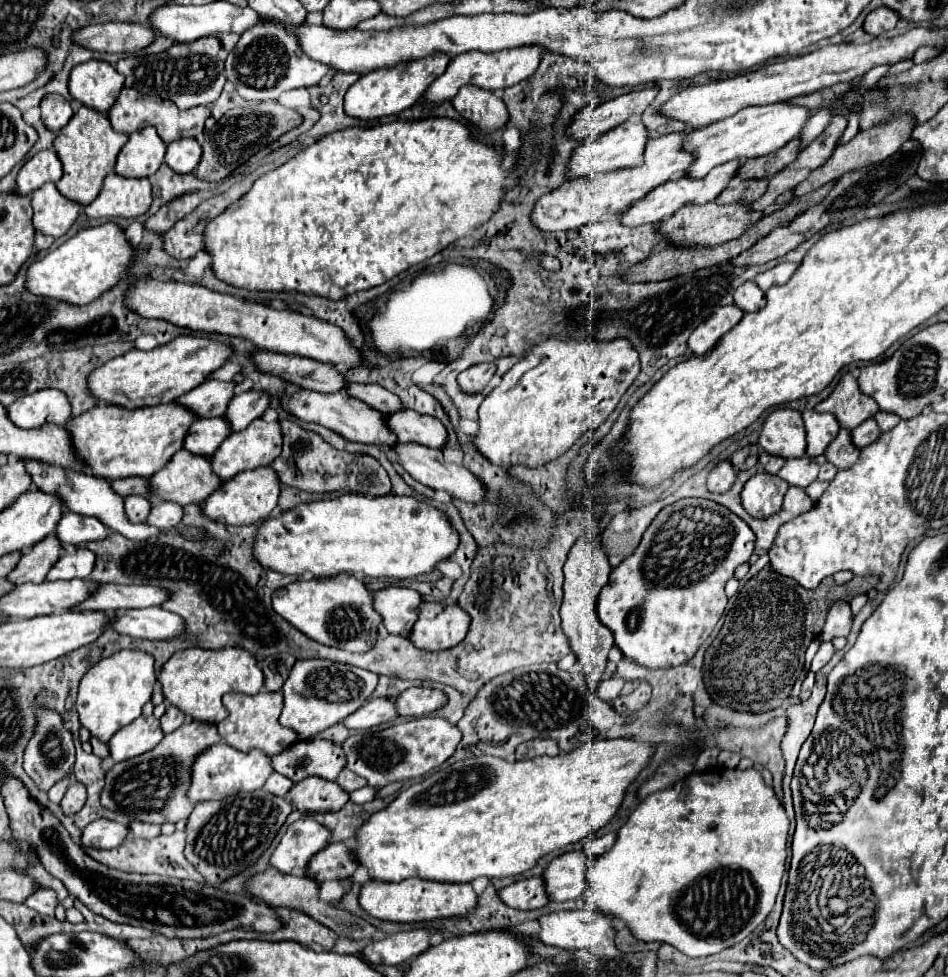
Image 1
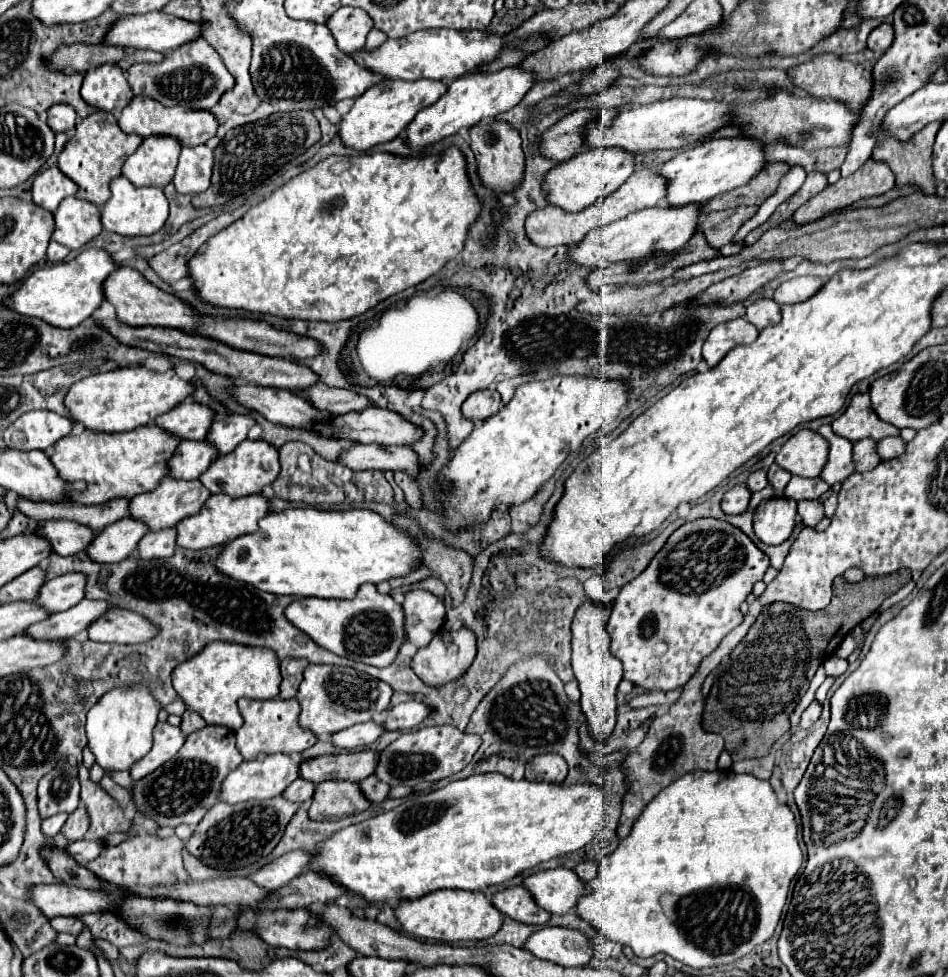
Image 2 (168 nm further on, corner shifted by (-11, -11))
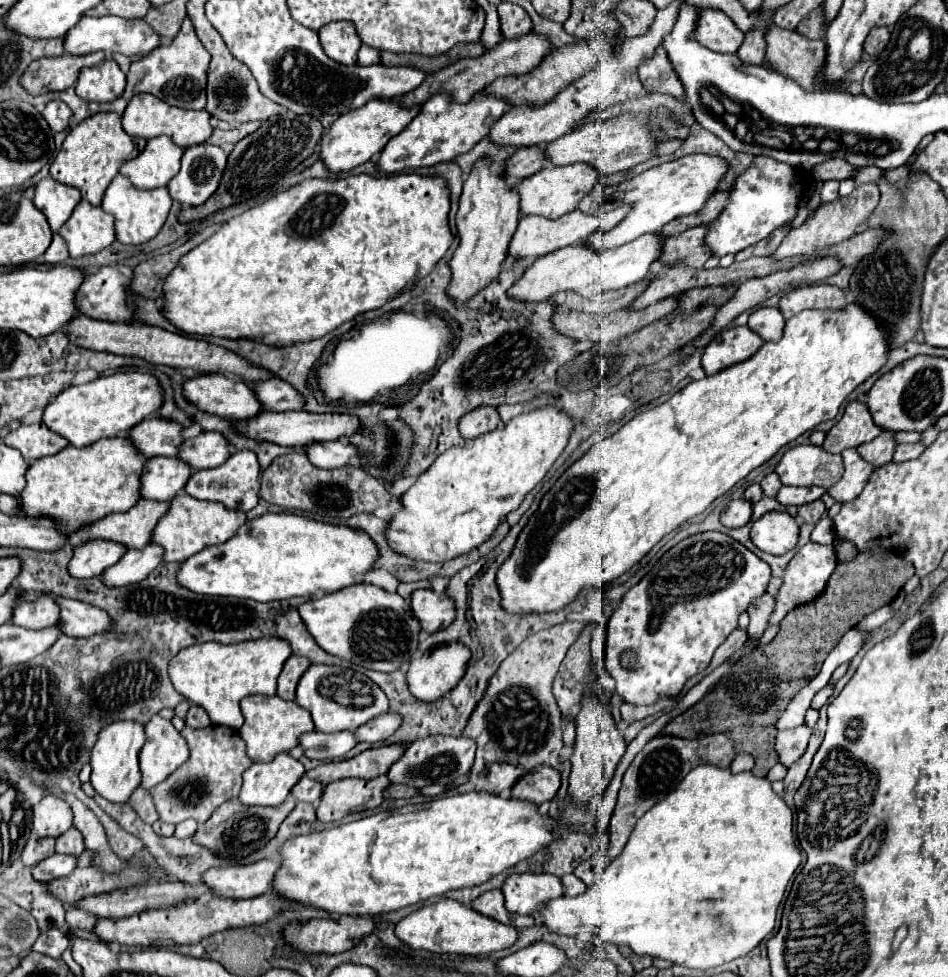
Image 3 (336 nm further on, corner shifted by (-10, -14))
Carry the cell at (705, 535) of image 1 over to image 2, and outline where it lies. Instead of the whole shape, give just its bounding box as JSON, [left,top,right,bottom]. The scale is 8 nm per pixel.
[606,519,768,691]

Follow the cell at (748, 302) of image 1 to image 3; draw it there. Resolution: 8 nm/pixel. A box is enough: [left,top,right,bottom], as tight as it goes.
[747,308,785,342]

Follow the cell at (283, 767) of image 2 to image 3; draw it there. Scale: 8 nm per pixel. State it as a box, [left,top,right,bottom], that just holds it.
[237,754,303,806]

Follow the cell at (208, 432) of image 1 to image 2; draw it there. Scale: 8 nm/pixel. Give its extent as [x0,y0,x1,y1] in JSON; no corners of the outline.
[168,441,216,481]

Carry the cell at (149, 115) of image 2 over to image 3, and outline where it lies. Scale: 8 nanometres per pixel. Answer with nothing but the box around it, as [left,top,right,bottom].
[123,94,213,148]

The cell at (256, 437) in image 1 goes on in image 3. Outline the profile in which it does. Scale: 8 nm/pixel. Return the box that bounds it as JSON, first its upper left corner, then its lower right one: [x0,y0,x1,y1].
[185,450,261,510]

